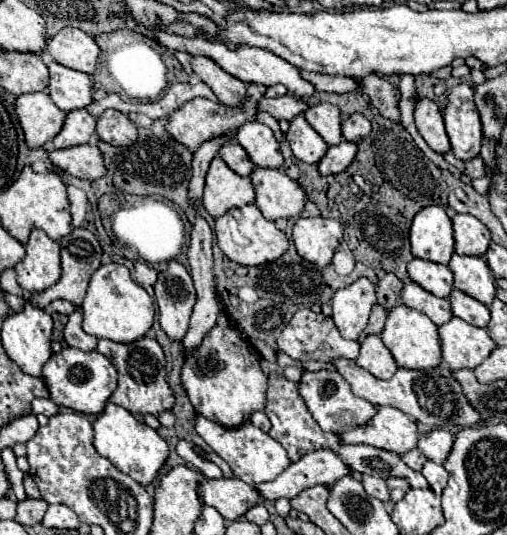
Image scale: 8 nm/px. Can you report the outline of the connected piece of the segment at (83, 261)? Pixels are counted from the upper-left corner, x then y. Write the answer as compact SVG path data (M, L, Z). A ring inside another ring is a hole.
M73 229L69 235L61 237L59 239L59 245L61 245L61 265L63 265L63 275L61 275L61 281L51 285L49 289L33 295L29 299L29 303L33 307L39 307L39 309L45 309L51 301L55 299L67 299L69 303L73 303L75 307L79 307L83 303L83 297L85 297L85 291L87 291L87 285L89 285L89 279L93 275L95 269L99 269L101 265L101 247L99 247L99 241L95 239L95 235L87 229Z

